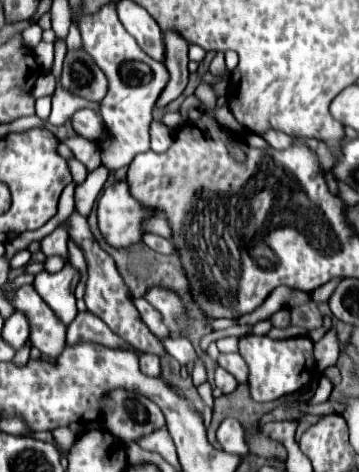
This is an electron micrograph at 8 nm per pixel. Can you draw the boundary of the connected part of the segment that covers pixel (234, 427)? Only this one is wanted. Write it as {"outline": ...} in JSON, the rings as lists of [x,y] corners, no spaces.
{"outline":[[[232,417],[224,419],[220,429],[218,429],[218,443],[226,453],[236,453],[236,455],[248,455],[248,443],[246,443],[246,429]]]}

